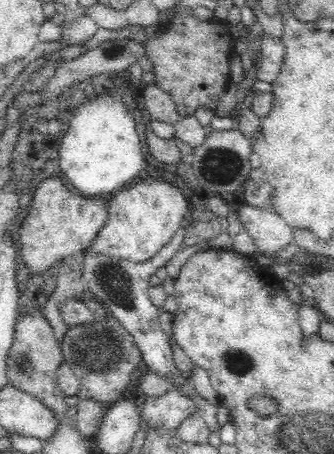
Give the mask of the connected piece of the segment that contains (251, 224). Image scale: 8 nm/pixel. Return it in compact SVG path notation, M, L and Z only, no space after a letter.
M245 204L239 208L238 215L261 255L274 257L280 248L294 239L293 229L286 220L268 208Z

